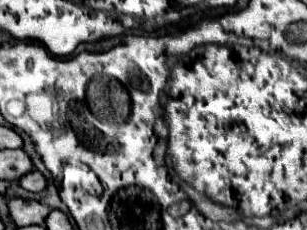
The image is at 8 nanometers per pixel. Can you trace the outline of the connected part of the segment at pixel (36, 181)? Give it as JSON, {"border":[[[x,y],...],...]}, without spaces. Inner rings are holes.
{"border":[[[31,171],[31,173],[23,175],[19,183],[21,183],[23,189],[27,189],[31,193],[39,193],[39,191],[47,189],[47,179],[41,173],[37,173],[37,171]]]}

